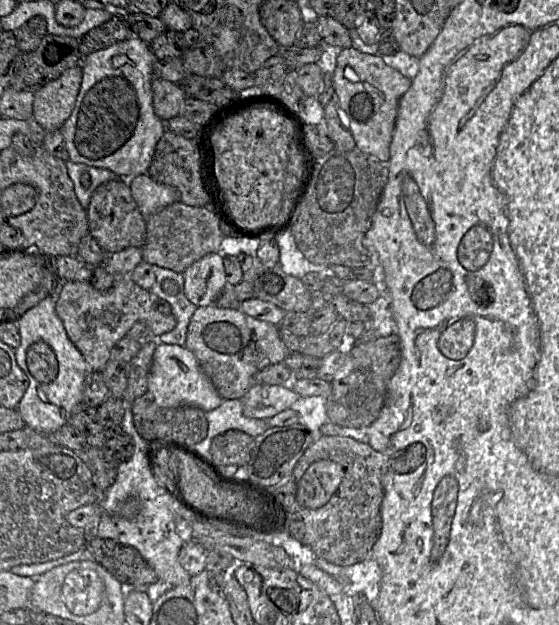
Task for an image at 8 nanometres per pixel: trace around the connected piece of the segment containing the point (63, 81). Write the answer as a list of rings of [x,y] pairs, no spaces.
[[[78,64],[34,93],[33,119],[45,132],[59,130],[70,117],[82,74],[82,66]]]

